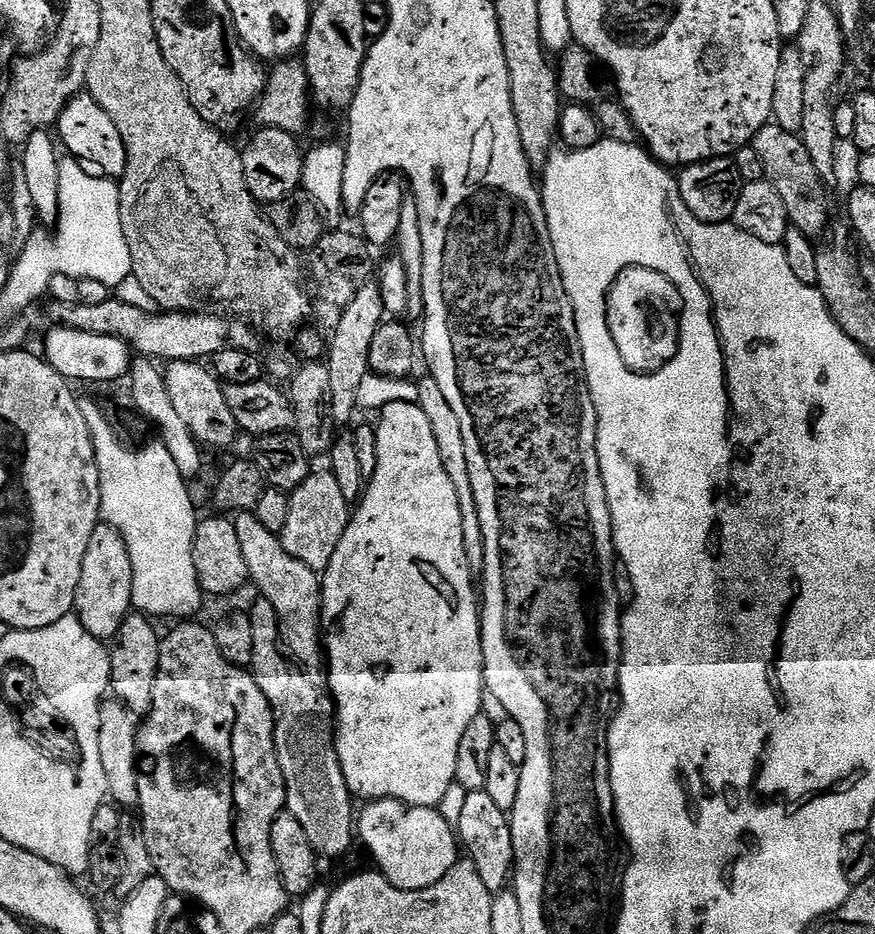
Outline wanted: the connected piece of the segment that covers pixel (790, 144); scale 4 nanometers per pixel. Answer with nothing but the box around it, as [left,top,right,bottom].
[750,122,828,237]

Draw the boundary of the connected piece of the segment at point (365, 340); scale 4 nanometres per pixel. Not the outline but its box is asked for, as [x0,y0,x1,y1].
[326,282,386,425]

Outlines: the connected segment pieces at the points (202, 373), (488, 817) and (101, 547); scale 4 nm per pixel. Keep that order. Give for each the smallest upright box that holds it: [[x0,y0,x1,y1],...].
[[163,360,238,449],[454,792,516,894],[74,522,134,642]]

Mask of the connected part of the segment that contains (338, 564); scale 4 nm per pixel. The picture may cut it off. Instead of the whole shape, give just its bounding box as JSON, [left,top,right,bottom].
[320,402,486,808]

